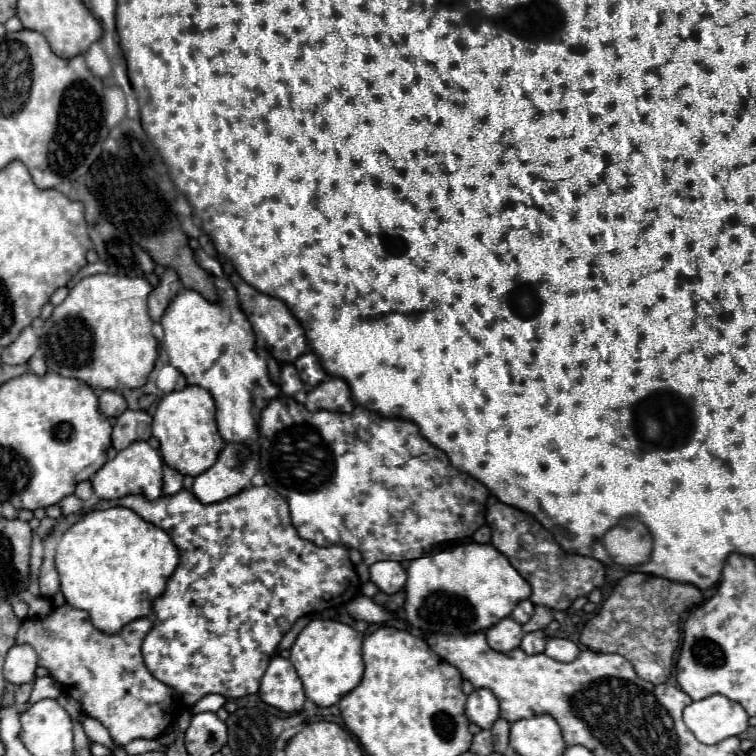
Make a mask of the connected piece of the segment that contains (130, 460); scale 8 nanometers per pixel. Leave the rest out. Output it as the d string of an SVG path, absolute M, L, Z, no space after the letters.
M133 442L129 448L121 450L113 460L109 460L93 478L93 492L101 500L121 500L129 494L143 496L147 500L161 498L163 490L163 462L157 450L153 450L147 442Z

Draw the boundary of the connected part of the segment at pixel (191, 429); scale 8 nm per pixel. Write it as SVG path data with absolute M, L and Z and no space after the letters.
M185 386L183 390L165 394L153 416L151 432L161 444L159 450L165 464L193 478L205 472L207 468L211 468L221 448L225 446L215 424L215 402L207 390L197 388L197 386Z

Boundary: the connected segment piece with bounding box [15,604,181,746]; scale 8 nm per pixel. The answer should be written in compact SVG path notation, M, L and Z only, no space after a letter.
M63 604L63 606L55 608L47 618L23 620L15 642L33 646L33 650L39 656L39 666L43 666L49 672L49 676L61 684L61 688L67 692L67 696L71 696L73 700L77 700L81 704L83 712L87 712L89 718L97 718L109 730L115 744L123 746L125 742L131 742L135 738L163 736L167 732L167 728L173 726L173 722L179 716L181 700L179 700L177 692L173 692L169 686L165 686L163 682L153 678L149 674L149 670L145 668L145 662L141 656L143 638L147 636L147 632L151 628L153 628L151 618L139 618L139 620L133 620L131 624L127 624L119 634L109 636L109 634L103 634L97 628L93 628L89 614L85 610L77 610L69 604Z

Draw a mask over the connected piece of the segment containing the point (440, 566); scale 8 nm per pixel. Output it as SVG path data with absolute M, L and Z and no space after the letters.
M465 542L457 544L451 550L443 550L413 560L411 566L407 568L405 592L407 598L403 604L403 614L413 628L433 634L473 634L479 630L487 630L499 620L507 618L521 600L527 600L531 596L531 586L509 564L509 560L501 552L497 552L497 548L493 548L491 544Z

